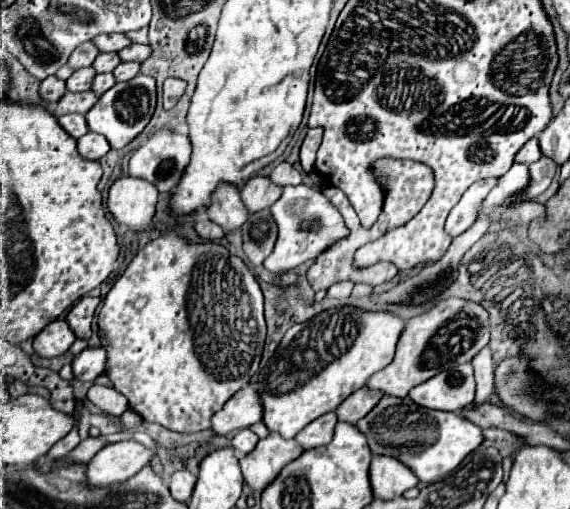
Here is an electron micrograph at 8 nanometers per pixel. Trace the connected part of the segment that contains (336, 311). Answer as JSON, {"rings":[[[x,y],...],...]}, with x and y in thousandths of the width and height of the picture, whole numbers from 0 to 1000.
{"rings":[[[618,601],[579,605],[540,633],[516,637],[449,747],[467,841],[495,861],[516,861],[547,825],[589,806],[604,774],[611,782],[656,731],[688,711],[705,644],[709,629],[691,617],[639,613]]]}

